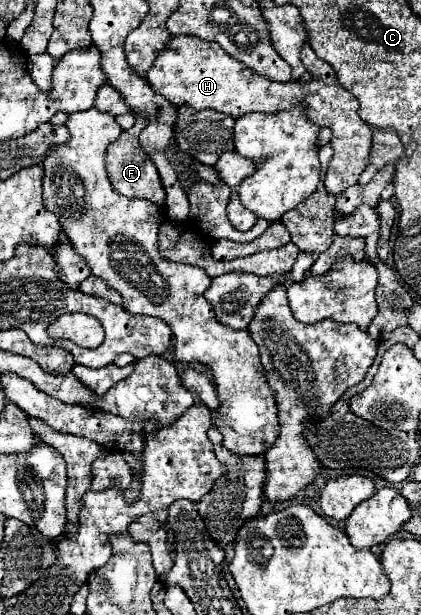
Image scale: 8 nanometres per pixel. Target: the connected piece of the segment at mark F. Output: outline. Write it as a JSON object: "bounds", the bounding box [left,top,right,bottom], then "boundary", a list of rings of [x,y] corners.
{"bounds":[105,112,165,208],"boundary":[[[137,112],[134,126],[129,130],[123,130],[121,136],[113,144],[109,144],[107,156],[105,156],[105,168],[107,168],[113,190],[117,190],[121,196],[145,198],[145,200],[155,202],[159,208],[163,208],[165,206],[165,190],[161,186],[157,168],[155,168],[155,164],[151,162],[151,158],[143,152],[143,148],[139,144],[139,134],[147,124],[149,124],[149,118],[145,114]]]}

